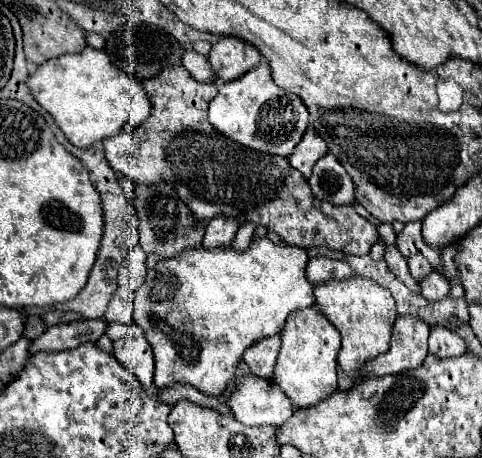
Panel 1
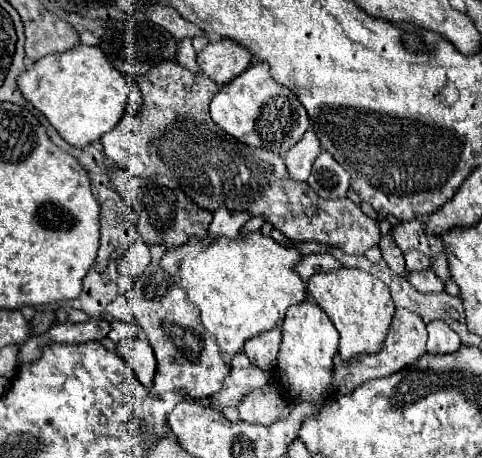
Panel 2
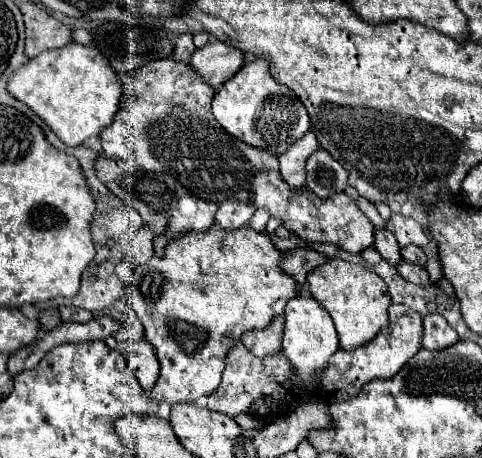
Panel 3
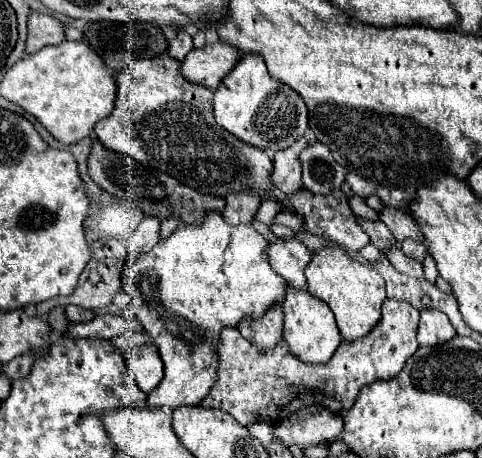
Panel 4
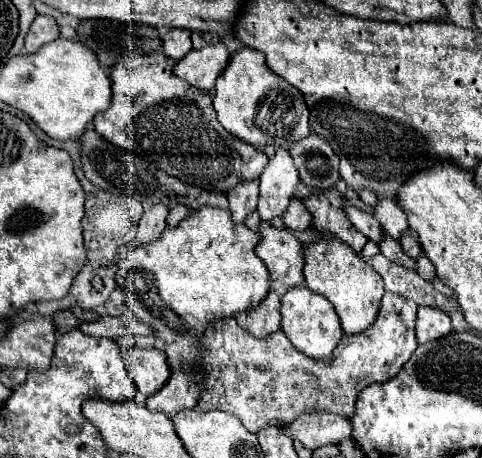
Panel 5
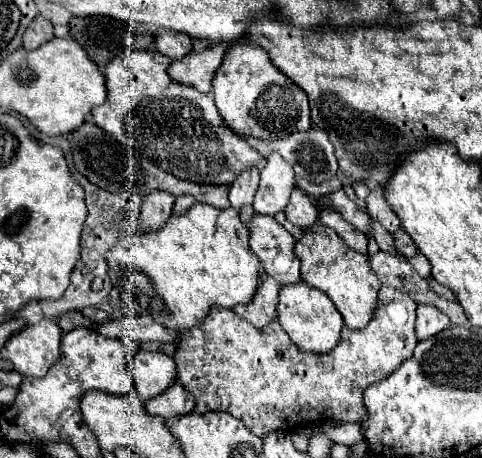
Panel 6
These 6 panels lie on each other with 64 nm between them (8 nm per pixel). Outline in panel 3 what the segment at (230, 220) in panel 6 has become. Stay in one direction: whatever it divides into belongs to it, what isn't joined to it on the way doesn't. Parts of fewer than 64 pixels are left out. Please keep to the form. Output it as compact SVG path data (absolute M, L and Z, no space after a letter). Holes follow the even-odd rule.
M212 226L208 232L190 232L180 240L168 242L162 256L152 256L148 264L132 272L124 292L144 324L146 340L154 346L160 362L160 378L150 392L154 400L166 400L170 404L194 402L218 388L220 374L224 372L224 356L240 342L242 334L266 328L274 318L284 314L286 302L298 296L298 282L280 268L280 262L282 252L268 234L260 234L248 226L234 232Z

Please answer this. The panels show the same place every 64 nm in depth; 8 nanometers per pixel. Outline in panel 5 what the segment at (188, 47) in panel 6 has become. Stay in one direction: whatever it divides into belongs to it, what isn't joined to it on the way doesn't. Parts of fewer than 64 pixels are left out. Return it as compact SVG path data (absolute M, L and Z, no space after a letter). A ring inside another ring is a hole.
M182 28L170 30L168 34L162 36L162 50L164 50L170 58L174 58L174 60L184 58L184 56L192 50L190 32L188 32L188 30L182 30Z

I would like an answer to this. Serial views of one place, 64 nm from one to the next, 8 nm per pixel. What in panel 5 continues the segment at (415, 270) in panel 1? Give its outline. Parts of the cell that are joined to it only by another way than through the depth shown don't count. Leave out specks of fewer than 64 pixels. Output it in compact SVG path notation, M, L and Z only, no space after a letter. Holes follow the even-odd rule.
M410 234L400 238L400 246L402 246L402 250L404 250L410 258L418 258L418 256L422 254L422 248L420 248L418 240L416 240L414 236L410 236Z

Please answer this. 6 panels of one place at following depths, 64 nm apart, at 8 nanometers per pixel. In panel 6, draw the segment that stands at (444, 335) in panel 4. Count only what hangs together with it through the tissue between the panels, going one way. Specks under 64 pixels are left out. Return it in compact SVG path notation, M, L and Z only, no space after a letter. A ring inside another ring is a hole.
M426 304L418 306L418 316L416 316L418 340L428 340L440 334L442 330L446 330L448 326L450 326L450 320L442 310L438 310L436 306L426 306Z

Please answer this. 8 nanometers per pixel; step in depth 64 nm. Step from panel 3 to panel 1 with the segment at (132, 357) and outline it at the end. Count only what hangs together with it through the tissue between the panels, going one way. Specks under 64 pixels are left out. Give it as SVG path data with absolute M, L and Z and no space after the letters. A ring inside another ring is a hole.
M124 336L114 342L114 356L132 370L140 384L150 390L152 388L152 376L154 376L154 356L152 348L146 342L144 336Z

